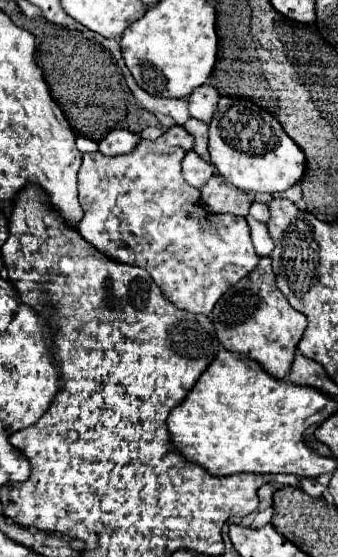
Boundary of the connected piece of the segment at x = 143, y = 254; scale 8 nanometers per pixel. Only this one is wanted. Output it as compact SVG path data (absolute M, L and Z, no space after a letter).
M171 126L157 140L141 140L131 154L83 154L77 186L85 216L79 224L79 234L107 258L145 268L175 308L191 314L211 314L217 300L257 266L259 256L255 254L245 218L235 214L209 214L201 206L199 190L183 180L181 160L191 148L193 136L183 126Z

